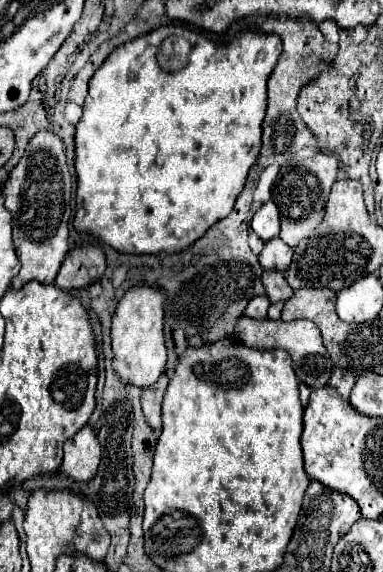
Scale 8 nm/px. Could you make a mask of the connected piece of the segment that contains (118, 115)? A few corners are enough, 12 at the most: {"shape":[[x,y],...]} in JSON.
{"shape":[[166,24],[116,47],[76,125],[74,227],[190,247],[258,159],[280,43]]}

